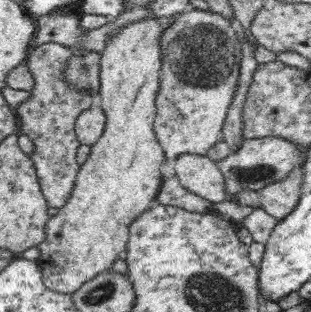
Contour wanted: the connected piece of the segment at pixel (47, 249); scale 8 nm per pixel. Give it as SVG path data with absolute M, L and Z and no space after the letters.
M170 19L138 21L120 29L110 37L100 58L100 86L97 94L105 115L102 135L90 148L88 159L82 165L74 180L70 195L56 215L45 223L44 241L38 245L40 255L34 260L41 269L41 280L46 289L56 293L71 294L78 291L90 279L106 272L124 253L129 238L129 225L146 212L154 203L163 182L162 161L165 153L154 131L156 115L155 97L160 87L161 49L159 37Z

